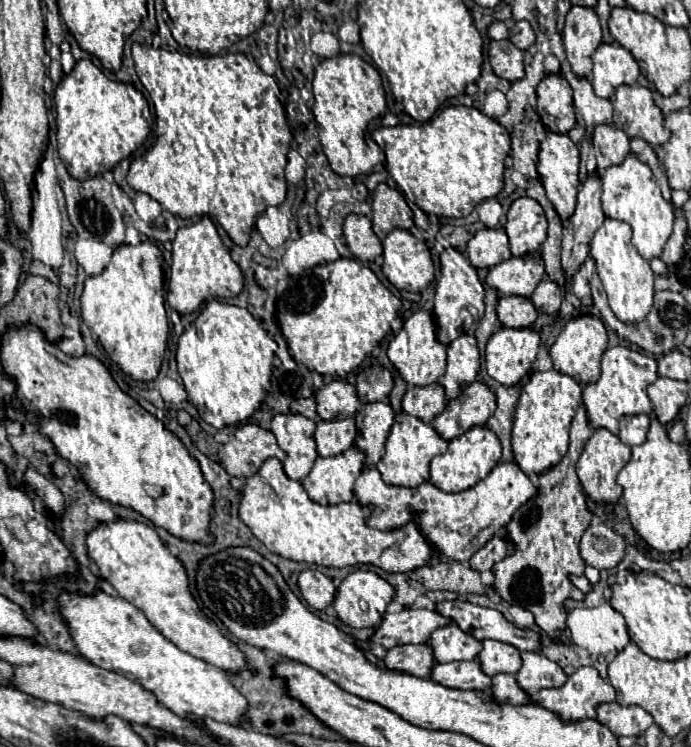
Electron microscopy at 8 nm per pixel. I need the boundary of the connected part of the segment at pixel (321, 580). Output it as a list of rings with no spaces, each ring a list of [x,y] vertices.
[[[305,568],[299,572],[297,586],[299,586],[305,602],[315,610],[323,610],[325,606],[329,606],[335,598],[335,590],[337,590],[331,578],[327,578],[319,570],[311,570],[311,568]]]

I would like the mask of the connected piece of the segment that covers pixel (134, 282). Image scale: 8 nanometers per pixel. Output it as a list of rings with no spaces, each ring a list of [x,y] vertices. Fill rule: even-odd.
[[[151,242],[139,246],[117,246],[111,262],[99,276],[89,276],[81,294],[81,318],[97,334],[101,346],[107,350],[111,360],[133,380],[153,382],[159,374],[161,360],[167,348],[169,334],[168,317],[165,309],[165,276],[162,268],[162,253]]]

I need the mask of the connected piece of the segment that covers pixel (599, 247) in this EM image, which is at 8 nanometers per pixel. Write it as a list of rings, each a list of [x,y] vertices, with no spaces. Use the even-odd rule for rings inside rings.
[[[605,220],[591,240],[591,258],[597,262],[597,272],[607,292],[609,308],[625,324],[639,324],[647,318],[653,306],[653,272],[631,244],[631,228],[619,220]]]

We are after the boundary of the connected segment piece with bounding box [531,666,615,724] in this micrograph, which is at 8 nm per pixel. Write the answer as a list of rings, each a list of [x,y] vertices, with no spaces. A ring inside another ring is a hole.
[[[585,666],[585,668],[575,670],[561,688],[549,688],[549,690],[539,690],[531,694],[531,702],[547,708],[549,712],[555,712],[559,720],[563,720],[563,724],[569,724],[571,720],[595,718],[597,704],[615,702],[615,688],[609,682],[605,682],[593,666]]]

